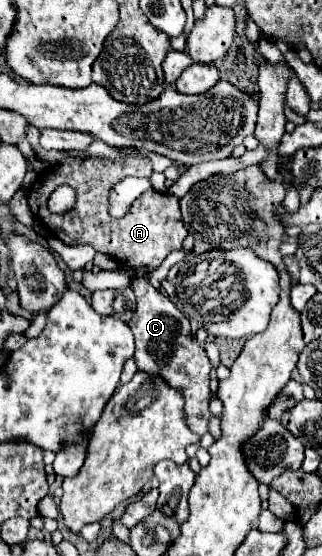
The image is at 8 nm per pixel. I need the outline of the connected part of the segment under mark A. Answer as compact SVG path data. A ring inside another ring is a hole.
M124 148L122 160L74 158L46 168L28 190L28 202L36 218L48 228L52 228L52 232L64 244L70 246L92 244L98 252L114 256L120 264L126 264L130 268L144 266L148 270L156 270L172 250L182 250L182 242L188 234L180 216L178 200L170 194L146 190L142 196L138 196L138 200L132 204L130 212L124 218L116 220L108 214L108 188L112 188L124 176L150 176L150 174L152 174L152 162L144 158L144 154L138 148ZM62 184L68 184L78 192L76 208L68 214L50 214L46 210L46 198L54 188Z

